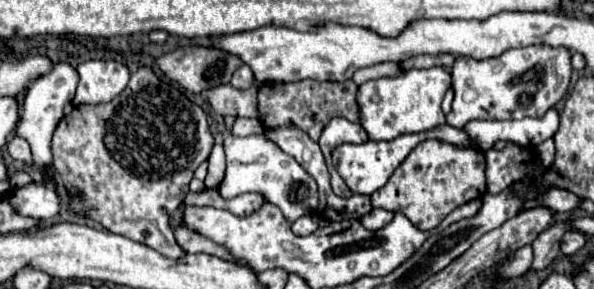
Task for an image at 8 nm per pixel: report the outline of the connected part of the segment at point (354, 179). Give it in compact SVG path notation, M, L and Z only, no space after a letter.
M440 125L440 127L436 127L432 131L424 131L424 133L400 135L394 141L366 141L366 143L360 143L360 145L342 143L332 151L332 163L334 163L336 171L340 173L340 177L346 181L346 185L350 187L352 193L372 195L374 191L378 191L380 187L386 185L386 181L390 179L394 169L406 159L406 155L418 143L422 143L426 139L442 139L444 143L454 143L454 147L474 147L472 139L462 129L454 129L450 125Z

